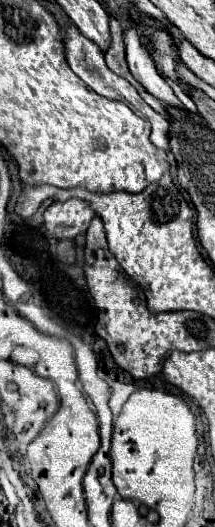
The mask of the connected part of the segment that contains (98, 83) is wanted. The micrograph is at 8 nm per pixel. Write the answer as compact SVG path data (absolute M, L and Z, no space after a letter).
M73 24L65 28L65 54L67 54L67 62L69 62L71 70L73 70L77 76L81 76L83 82L85 82L91 90L95 90L97 94L101 94L101 96L105 96L105 98L123 102L123 104L129 106L139 118L149 120L151 126L153 126L151 142L153 142L155 146L159 146L161 150L167 150L167 152L169 152L169 122L167 122L161 114L157 114L155 110L151 110L151 108L141 100L141 96L137 94L137 90L135 90L125 78L117 76L115 72L111 72L111 70L107 68L107 64L105 64L105 60L103 60L103 52L99 52L99 48L95 48L95 44L91 44L91 40L87 40Z

